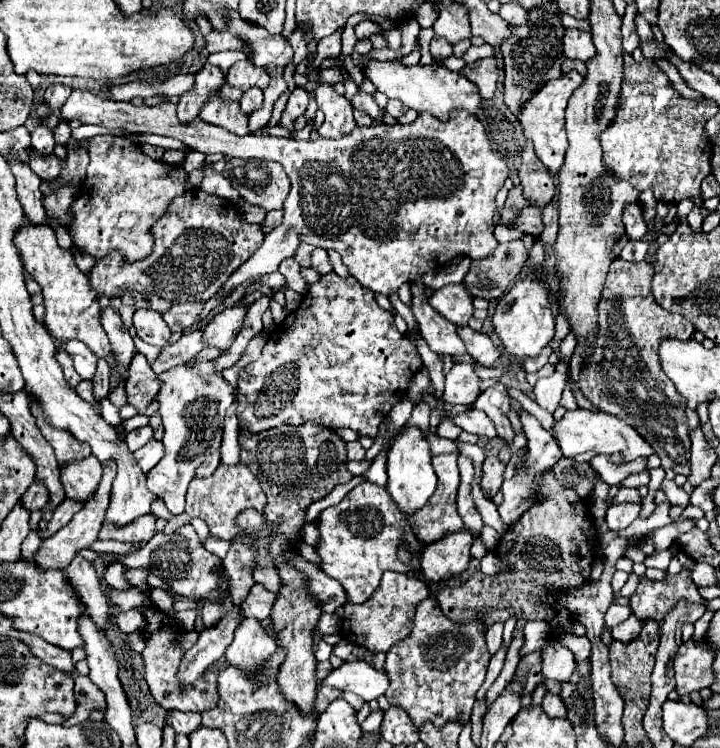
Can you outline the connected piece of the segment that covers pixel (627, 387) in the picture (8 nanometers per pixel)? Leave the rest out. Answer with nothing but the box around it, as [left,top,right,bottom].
[579,258,695,476]

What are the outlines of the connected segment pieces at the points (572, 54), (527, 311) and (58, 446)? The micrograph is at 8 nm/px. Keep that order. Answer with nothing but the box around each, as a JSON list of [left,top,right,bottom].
[[563,30,597,62],[493,278,555,358],[29,400,91,464]]

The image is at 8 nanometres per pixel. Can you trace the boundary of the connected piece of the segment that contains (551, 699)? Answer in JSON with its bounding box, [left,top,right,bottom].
[543,692,567,718]

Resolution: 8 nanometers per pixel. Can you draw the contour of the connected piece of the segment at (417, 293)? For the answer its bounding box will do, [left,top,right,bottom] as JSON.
[411,282,465,356]

